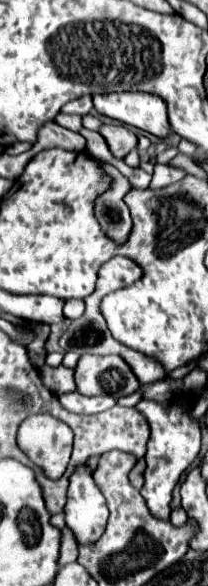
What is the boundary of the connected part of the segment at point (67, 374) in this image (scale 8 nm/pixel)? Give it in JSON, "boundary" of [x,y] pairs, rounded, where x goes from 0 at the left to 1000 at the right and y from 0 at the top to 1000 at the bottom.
{"boundary":[[[284,623],[274,626],[274,674],[313,674],[313,671],[361,671],[361,650],[351,650],[351,630]]]}

